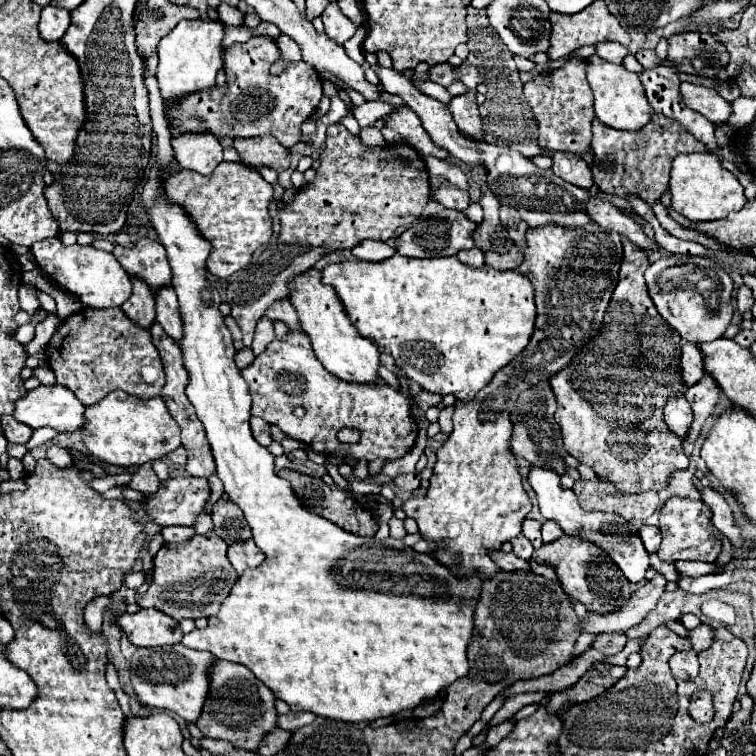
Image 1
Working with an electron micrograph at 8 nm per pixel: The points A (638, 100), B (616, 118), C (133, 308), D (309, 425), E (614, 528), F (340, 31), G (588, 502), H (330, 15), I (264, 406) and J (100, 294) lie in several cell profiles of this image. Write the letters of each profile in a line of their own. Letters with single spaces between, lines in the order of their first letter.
A B
C
D I
E
F H
G
J

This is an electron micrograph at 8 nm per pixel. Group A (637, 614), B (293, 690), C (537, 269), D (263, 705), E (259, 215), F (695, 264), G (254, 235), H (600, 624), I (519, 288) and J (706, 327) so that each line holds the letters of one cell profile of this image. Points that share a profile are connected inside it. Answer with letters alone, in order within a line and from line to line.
A H
B
C
D
E G
F J
I

